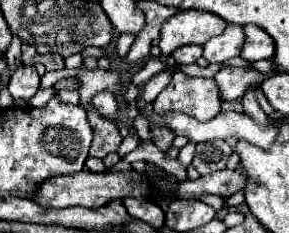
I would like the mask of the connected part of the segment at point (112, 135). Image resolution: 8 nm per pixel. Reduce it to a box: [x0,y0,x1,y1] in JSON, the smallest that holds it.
[87,109,123,159]

